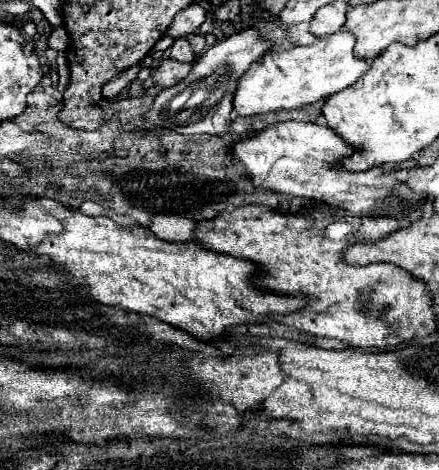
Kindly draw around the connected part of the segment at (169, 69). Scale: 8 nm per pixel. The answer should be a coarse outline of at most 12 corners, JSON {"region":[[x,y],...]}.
{"region":[[167,58],[153,72],[159,88],[187,78],[191,64]]}

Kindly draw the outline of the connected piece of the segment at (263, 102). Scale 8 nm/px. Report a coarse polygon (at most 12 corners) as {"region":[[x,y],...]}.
{"region":[[283,30],[241,76],[239,116],[293,110],[351,86],[369,64],[355,36]]}

